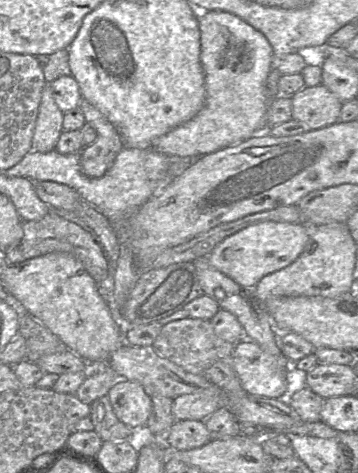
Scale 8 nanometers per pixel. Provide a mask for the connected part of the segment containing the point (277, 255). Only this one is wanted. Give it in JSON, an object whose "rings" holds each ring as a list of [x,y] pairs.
{"rings":[[[263,221],[251,224],[219,243],[209,254],[210,264],[241,287],[252,290],[266,275],[292,264],[304,251],[310,227],[304,224]]]}

